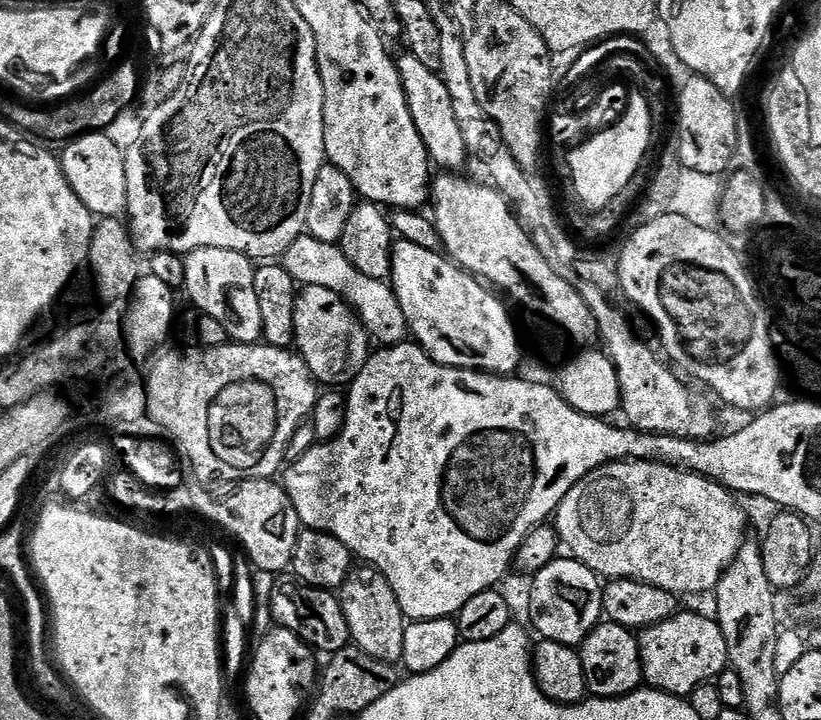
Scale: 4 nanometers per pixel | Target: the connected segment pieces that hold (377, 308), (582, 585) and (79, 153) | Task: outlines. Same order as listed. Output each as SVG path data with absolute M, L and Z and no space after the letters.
M305 234L288 247L282 263L297 285L310 288L322 286L332 293L338 293L340 299L353 310L363 331L375 345L391 347L407 337L405 314L391 285L387 281L367 278L345 258L344 252L337 245L318 242L314 237Z
M558 556L533 575L531 627L541 639L577 647L603 617L603 583L596 572L569 556Z
M103 131L81 134L63 145L58 159L68 184L96 218L120 218L128 207L124 152Z

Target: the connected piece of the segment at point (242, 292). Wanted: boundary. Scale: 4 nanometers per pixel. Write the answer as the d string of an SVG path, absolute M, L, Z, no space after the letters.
M203 248L184 256L183 291L188 291L192 304L205 312L208 320L218 322L233 344L254 344L263 337L262 310L258 310L258 294L254 290L254 262L234 250Z

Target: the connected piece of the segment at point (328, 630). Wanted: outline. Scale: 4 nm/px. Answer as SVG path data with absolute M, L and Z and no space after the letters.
M284 578L277 579L273 586L271 600L273 621L281 628L290 629L302 643L317 653L331 654L349 647L351 632L339 595L327 588L297 586L291 579L290 581L282 579Z

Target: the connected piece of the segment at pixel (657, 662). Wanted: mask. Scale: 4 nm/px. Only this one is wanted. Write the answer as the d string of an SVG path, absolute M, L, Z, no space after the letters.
M677 611L676 615L639 633L643 683L657 692L687 698L698 686L715 681L729 667L728 647L720 625L711 615Z

